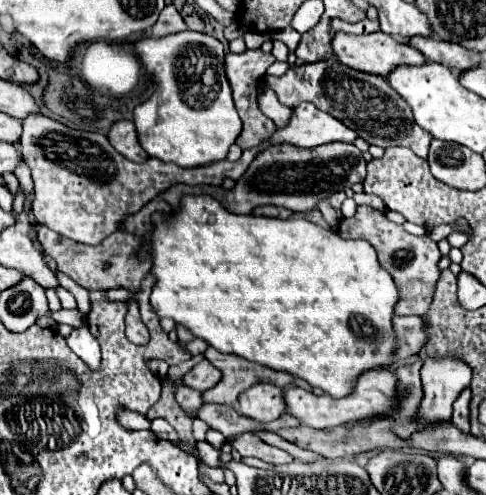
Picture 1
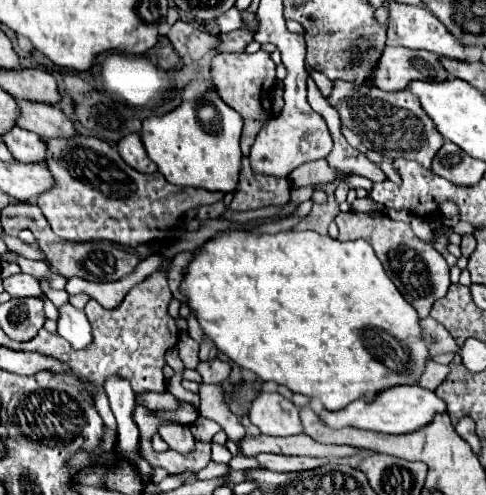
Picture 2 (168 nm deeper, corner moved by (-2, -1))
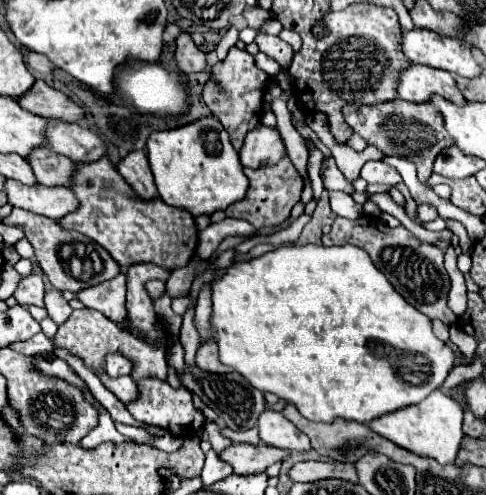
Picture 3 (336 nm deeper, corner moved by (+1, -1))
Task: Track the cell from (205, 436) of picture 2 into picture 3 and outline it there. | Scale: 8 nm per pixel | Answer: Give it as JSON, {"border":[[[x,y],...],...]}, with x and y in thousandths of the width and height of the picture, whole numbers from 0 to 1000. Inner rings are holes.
{"border":[[[461,861],[461,865],[457,865],[457,881],[473,885],[477,893],[510,893],[510,897],[531,897],[531,893],[535,893],[527,865],[514,865],[510,873],[473,873],[473,869]]]}

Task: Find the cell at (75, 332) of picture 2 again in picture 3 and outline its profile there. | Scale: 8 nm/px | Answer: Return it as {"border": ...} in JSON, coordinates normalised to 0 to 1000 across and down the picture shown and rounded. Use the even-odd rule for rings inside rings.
{"border":[[[107,578],[95,586],[95,626],[99,626],[99,638],[103,638],[119,659],[132,655],[132,646],[140,646],[140,638],[148,634],[144,614],[128,602],[123,586],[115,586],[115,582],[107,582]]]}

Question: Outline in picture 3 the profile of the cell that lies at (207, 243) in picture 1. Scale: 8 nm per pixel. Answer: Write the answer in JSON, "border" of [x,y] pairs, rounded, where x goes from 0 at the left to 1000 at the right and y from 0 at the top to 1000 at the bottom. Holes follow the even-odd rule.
{"border":[[[601,493],[601,497],[572,497],[531,521],[519,525],[498,525],[498,529],[477,529],[469,541],[461,541],[461,554],[453,562],[440,562],[432,570],[436,586],[436,642],[432,655],[444,671],[449,703],[453,703],[453,727],[465,739],[477,739],[490,756],[510,764],[531,788],[539,792],[560,792],[572,804],[584,804],[601,812],[621,840],[646,853],[683,853],[687,844],[712,844],[712,848],[733,848],[733,853],[761,853],[786,836],[798,836],[807,828],[831,824],[840,816],[856,816],[872,808],[889,788],[905,784],[914,764],[922,760],[922,747],[934,739],[938,715],[934,707],[901,687],[889,671],[889,651],[848,622],[835,606],[819,598],[819,590],[798,574],[790,554],[765,533],[757,509],[745,501],[733,501],[724,493],[708,497],[650,497],[650,493]]]}

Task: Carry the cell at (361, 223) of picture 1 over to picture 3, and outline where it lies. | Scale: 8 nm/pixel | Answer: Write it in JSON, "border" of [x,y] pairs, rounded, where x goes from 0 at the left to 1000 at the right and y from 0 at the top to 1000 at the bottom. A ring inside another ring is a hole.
{"border":[[[691,440],[683,453],[683,465],[663,481],[667,497],[687,493],[728,493],[749,501],[770,537],[798,562],[798,570],[811,578],[811,586],[856,626],[864,626],[885,646],[909,646],[914,655],[930,655],[938,646],[938,634],[922,622],[922,586],[926,566],[914,545],[914,513],[901,497],[872,493],[848,477],[831,457],[802,461],[786,444],[765,444],[761,453],[737,453],[737,444],[716,440]]]}

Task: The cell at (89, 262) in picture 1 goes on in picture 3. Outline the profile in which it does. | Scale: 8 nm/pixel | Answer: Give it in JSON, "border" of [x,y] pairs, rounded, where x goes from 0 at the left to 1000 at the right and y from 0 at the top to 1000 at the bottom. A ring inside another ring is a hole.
{"border":[[[27,418],[23,430],[6,442],[6,451],[19,457],[31,457],[49,465],[49,477],[58,481],[58,489],[66,489],[70,505],[74,505],[74,525],[82,529],[86,545],[95,549],[103,574],[119,586],[144,586],[144,590],[160,590],[177,578],[198,578],[214,566],[235,562],[251,541],[247,533],[239,533],[239,525],[230,525],[230,517],[222,517],[222,509],[189,489],[185,481],[160,473],[160,469],[144,469],[144,465],[128,465],[107,440],[58,428],[45,420]],[[128,497],[144,497],[148,513],[160,521],[160,537],[152,537],[152,517],[136,517],[128,525],[123,517],[123,501]]]}

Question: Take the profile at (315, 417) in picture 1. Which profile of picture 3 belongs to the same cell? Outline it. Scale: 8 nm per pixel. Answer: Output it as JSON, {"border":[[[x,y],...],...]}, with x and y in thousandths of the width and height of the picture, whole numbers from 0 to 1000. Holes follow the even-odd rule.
{"border":[[[905,788],[877,800],[864,816],[844,816],[840,824],[823,824],[823,832],[798,832],[798,840],[782,840],[757,857],[774,877],[807,889],[811,897],[856,913],[864,921],[889,921],[905,937],[934,933],[947,889],[955,881],[951,873],[951,820],[930,808],[926,800],[909,796]]]}

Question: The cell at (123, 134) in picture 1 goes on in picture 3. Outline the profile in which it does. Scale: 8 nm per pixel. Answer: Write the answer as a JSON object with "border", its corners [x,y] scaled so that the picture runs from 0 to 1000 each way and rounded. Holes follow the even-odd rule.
{"border":[[[292,303],[267,307],[259,319],[247,323],[243,347],[259,360],[259,368],[276,380],[276,388],[288,400],[309,404],[325,392],[325,384],[317,376],[317,356],[313,356],[309,335],[305,335],[300,307],[292,307]]]}

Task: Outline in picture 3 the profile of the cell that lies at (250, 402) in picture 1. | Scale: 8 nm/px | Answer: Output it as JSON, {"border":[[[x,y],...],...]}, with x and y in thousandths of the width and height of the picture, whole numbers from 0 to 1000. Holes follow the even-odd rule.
{"border":[[[547,824],[535,836],[531,873],[543,897],[568,901],[568,905],[588,905],[609,913],[638,905],[634,881],[626,881],[626,873],[617,873],[580,832],[568,832],[556,824]]]}

